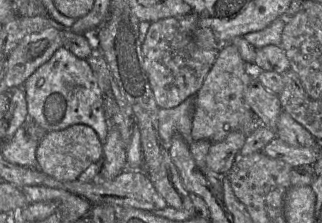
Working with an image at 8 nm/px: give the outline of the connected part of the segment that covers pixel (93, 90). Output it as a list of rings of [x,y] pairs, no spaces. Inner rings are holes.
[[[64,47],[41,65],[24,83],[29,119],[47,132],[64,130],[76,124],[91,127],[105,144],[108,124],[98,81],[86,60],[79,59]]]

